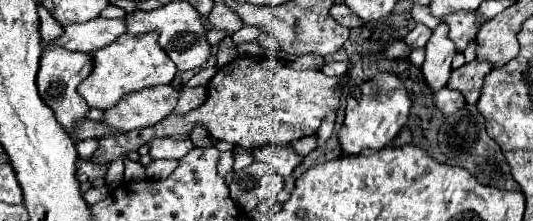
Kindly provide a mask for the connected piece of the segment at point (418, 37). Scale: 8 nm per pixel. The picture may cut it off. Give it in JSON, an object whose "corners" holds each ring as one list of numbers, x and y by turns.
{"corners":[[417,24,417,26,403,38,403,42,407,44,407,48,409,48,409,52,411,52,411,50,415,50,415,48,423,48,423,46,427,44,429,36,431,36,431,30,429,30,427,26,423,26,423,24]]}

